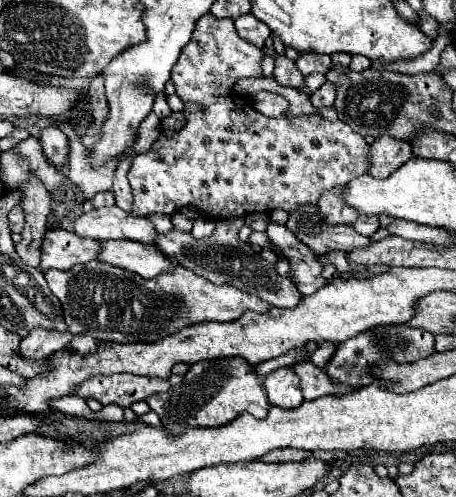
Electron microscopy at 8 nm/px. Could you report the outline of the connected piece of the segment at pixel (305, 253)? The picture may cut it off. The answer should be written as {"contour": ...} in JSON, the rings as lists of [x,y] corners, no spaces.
{"contour":[[[270,222],[266,234],[272,244],[290,260],[290,276],[300,294],[312,294],[328,282],[322,276],[322,264],[318,262],[318,254],[302,244],[286,226]]]}

